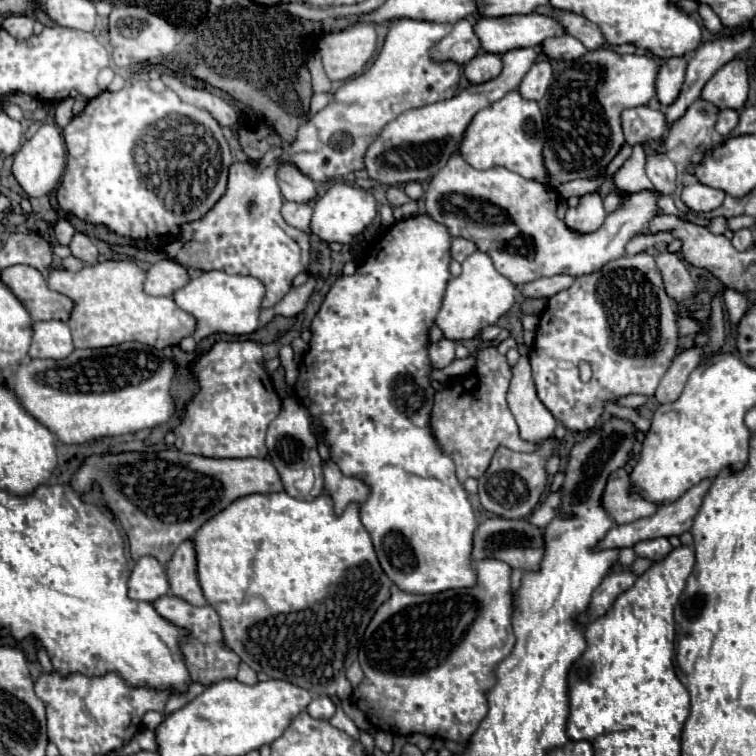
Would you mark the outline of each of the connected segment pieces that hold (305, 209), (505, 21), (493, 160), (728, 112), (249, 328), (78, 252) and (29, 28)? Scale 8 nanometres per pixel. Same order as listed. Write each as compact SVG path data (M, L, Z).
M283 203L283 209L281 209L281 215L283 219L291 225L291 227L297 227L299 231L305 231L309 235L311 229L309 229L309 223L311 223L311 213L313 213L313 203Z
M539 13L479 17L473 27L475 35L479 35L481 47L487 53L495 55L519 47L533 47L547 37L557 37L565 33L565 29L555 19Z
M509 91L503 99L481 109L473 117L471 125L465 131L459 153L475 169L489 169L499 165L523 175L525 179L547 183L547 171L543 167L543 155L541 155L543 139L545 139L543 117L537 101L523 99L519 91Z
M721 109L719 111L719 119L715 123L715 131L721 133L721 135L729 135L735 125L739 123L739 113L733 111L733 109Z
M207 271L191 279L189 285L175 291L175 303L191 313L197 319L197 331L193 338L198 343L211 333L229 333L229 335L247 335L259 329L261 301L265 287L259 279L251 275L229 275L225 271Z
M75 233L73 235L73 239L69 243L69 249L71 249L71 253L77 259L81 259L87 265L97 261L97 247L95 247L95 243L87 235L83 235L83 233Z
M11 15L11 17L7 17L7 19L3 21L1 27L3 27L11 37L15 37L15 39L19 39L19 41L27 41L27 39L33 35L33 23L35 23L35 19L29 17L29 15Z

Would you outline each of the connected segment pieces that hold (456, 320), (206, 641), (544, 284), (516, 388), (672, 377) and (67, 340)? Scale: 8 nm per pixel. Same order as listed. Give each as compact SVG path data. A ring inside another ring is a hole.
M475 251L475 255L469 255L463 261L463 273L449 279L435 323L441 327L447 339L475 339L483 327L497 323L497 319L513 307L513 299L515 285L495 269L493 259L487 253Z
M163 595L159 597L155 603L155 609L159 611L159 615L163 615L167 621L191 629L191 639L183 645L183 655L187 659L187 667L191 673L191 679L195 683L203 683L203 685L211 685L223 679L235 679L237 677L237 669L241 659L223 645L223 635L221 635L221 625L219 625L219 615L211 605L203 605L203 607L195 607L191 603L187 603L185 599L179 599L175 595Z
M555 275L555 277L545 277L537 279L531 283L525 283L523 287L517 287L525 297L551 297L563 289L569 289L573 283L573 277L567 275Z
M521 357L519 363L513 367L513 379L509 385L507 403L525 441L541 443L543 439L553 437L557 421L537 397L527 357Z
M705 331L705 333L701 333L701 335L697 337L697 347L695 347L695 349L685 351L685 353L679 353L679 355L675 357L673 365L671 365L669 371L663 375L663 379L661 379L661 383L659 383L657 391L655 391L655 399L657 399L659 403L673 403L673 401L679 399L679 395L681 395L681 391L683 391L689 375L691 375L691 371L693 371L693 369L699 365L699 361L701 361L701 353L703 353L707 341L709 341L709 335L707 335L707 331Z
M63 321L33 323L33 331L33 343L29 349L31 359L65 359L75 349L71 331Z

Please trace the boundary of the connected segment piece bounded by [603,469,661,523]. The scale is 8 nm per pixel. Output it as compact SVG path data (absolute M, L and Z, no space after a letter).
M617 469L607 481L603 507L611 513L617 523L633 523L641 517L653 515L661 505L643 499L639 493L633 493L627 471Z

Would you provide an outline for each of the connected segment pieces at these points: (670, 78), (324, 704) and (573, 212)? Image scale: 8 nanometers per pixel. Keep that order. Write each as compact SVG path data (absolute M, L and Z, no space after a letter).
M671 57L661 65L659 75L655 79L655 93L661 107L669 107L677 99L685 79L685 67L687 67L685 57Z
M317 697L309 703L307 713L313 719L331 719L335 715L335 703L329 697Z
M599 191L585 193L577 207L569 207L565 215L565 223L579 233L591 233L597 231L605 221L605 209L603 209L603 197Z

